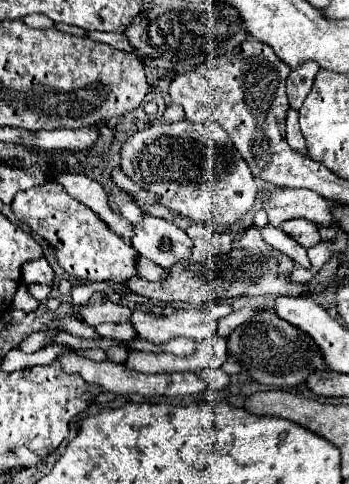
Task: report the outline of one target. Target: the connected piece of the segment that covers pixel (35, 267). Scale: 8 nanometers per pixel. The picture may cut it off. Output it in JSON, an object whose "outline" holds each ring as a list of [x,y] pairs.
{"outline":[[[38,258],[34,262],[28,262],[22,266],[22,282],[24,284],[52,284],[52,278],[54,278],[54,272],[50,268],[50,264],[46,262],[46,258]]]}

